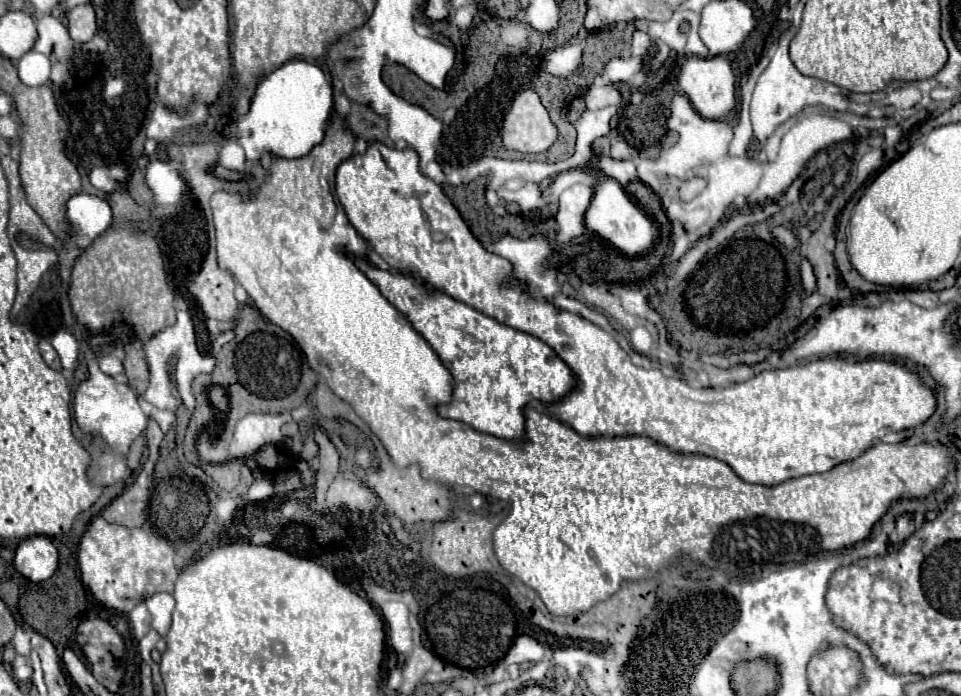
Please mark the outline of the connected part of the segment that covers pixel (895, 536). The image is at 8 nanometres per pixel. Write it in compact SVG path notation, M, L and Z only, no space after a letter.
M901 515L901 517L897 519L895 533L891 533L891 535L889 535L889 543L891 543L891 547L901 545L909 535L913 535L913 531L915 531L913 517L909 517L909 515Z

